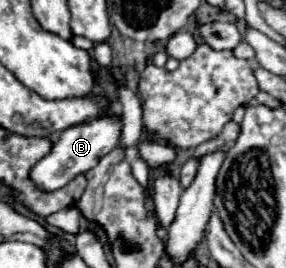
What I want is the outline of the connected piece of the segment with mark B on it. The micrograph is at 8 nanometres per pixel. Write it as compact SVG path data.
M119 114L99 116L91 122L83 122L83 124L75 124L71 128L67 128L59 136L59 140L53 144L51 152L41 162L35 164L35 168L31 170L31 180L47 192L63 188L77 174L83 174L83 172L91 170L107 152L111 152L117 146L119 136L121 136L121 128L123 128L123 124L121 124Z

